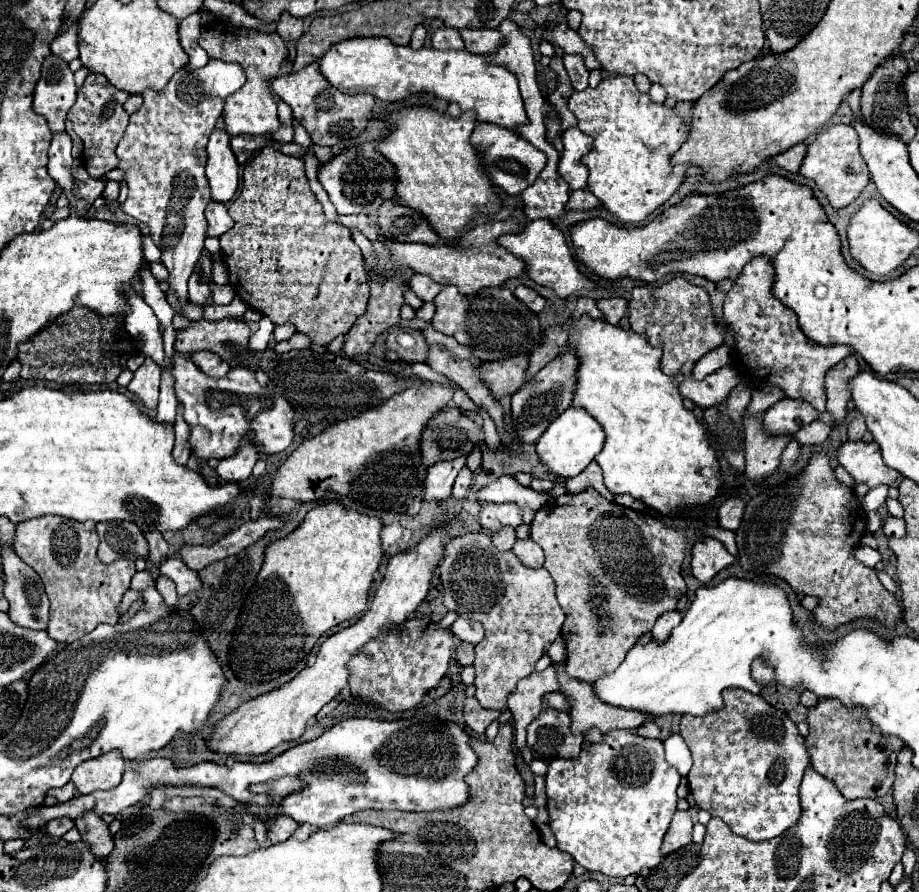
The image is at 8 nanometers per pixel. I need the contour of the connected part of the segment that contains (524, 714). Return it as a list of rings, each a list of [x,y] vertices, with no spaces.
[[[549,666],[543,672],[531,672],[523,678],[515,692],[509,696],[509,710],[513,714],[515,728],[515,746],[521,750],[527,746],[527,726],[539,716],[543,710],[543,696],[551,690],[559,690],[557,674]]]

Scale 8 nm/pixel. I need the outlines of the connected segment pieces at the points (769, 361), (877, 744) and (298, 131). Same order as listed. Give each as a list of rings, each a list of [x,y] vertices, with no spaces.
[[[755,256],[739,274],[723,304],[723,322],[727,324],[737,354],[741,378],[753,388],[775,384],[787,398],[805,400],[817,412],[825,412],[825,372],[851,354],[849,346],[821,346],[809,340],[797,324],[795,312],[781,304],[773,294],[775,268],[767,256]]]
[[[821,700],[807,710],[809,734],[805,738],[805,748],[811,758],[811,766],[833,780],[847,800],[855,798],[881,798],[885,796],[895,780],[897,754],[903,748],[901,740],[895,736],[879,736],[875,728],[867,728],[859,720],[859,712],[849,712],[839,700]]]
[[[293,118],[293,130],[295,130],[295,136],[293,136],[293,140],[297,142],[297,144],[301,144],[301,146],[305,146],[305,148],[309,148],[311,146],[311,138],[309,138],[309,134],[307,134],[307,130]]]

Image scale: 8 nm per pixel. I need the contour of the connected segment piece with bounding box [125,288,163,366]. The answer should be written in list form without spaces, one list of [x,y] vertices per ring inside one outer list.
[[[133,288],[127,290],[131,312],[125,318],[125,328],[131,336],[143,340],[143,354],[155,358],[157,364],[163,366],[163,338],[159,332],[159,322],[147,302]]]

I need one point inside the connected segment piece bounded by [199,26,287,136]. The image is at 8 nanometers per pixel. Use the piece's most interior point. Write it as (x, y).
(252, 110)

